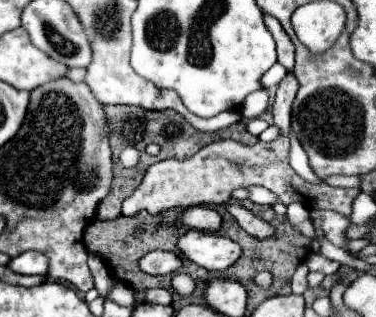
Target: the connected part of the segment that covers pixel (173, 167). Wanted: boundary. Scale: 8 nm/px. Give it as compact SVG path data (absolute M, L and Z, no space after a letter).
M293 73L285 75L285 79L279 83L277 97L273 103L275 111L275 125L281 129L281 137L273 143L259 141L253 147L245 147L237 141L215 141L207 147L203 147L199 153L185 161L177 159L163 159L153 163L141 181L141 185L133 191L129 199L122 204L122 215L134 216L145 209L151 215L159 215L161 211L169 207L193 207L193 205L221 205L231 199L231 193L239 187L249 185L261 185L269 191L273 191L281 203L289 205L293 201L307 203L307 209L333 209L343 215L351 215L353 199L357 197L359 188L341 188L319 183L311 185L303 177L299 177L291 165L289 165L289 117L291 117L291 105L297 93L297 79Z

